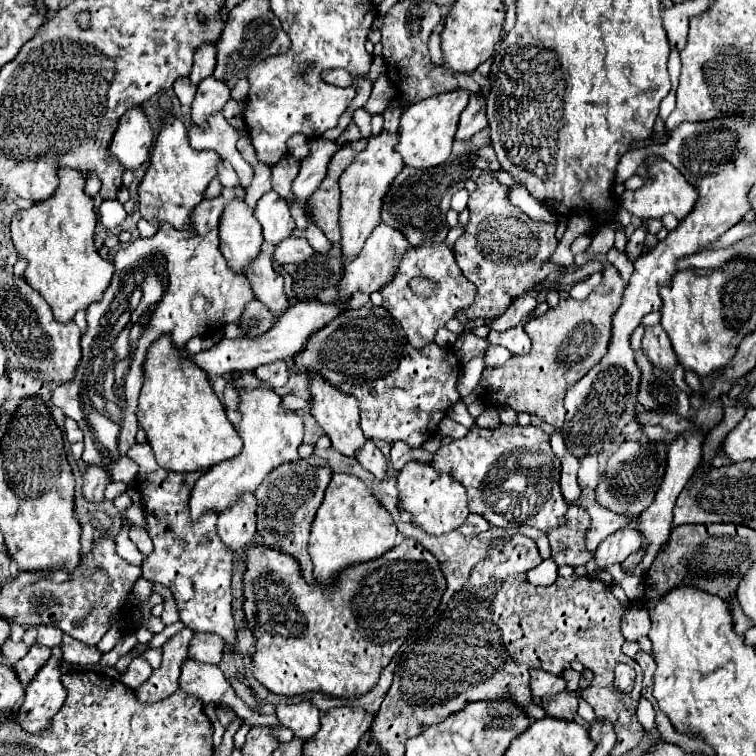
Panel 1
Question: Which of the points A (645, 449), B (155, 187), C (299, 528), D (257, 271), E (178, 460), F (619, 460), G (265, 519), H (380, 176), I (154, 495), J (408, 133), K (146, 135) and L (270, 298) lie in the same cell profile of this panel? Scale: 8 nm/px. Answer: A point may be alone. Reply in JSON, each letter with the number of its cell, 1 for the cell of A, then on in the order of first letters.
{"A":1,"B":2,"C":3,"D":4,"E":5,"F":1,"G":3,"H":6,"I":7,"J":8,"K":9,"L":4}

